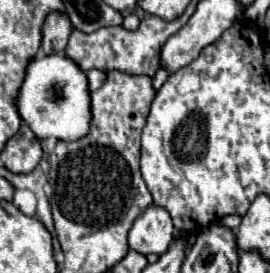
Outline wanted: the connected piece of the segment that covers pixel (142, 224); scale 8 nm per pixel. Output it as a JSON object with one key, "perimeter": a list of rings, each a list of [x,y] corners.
{"perimeter":[[[149,207],[129,231],[129,247],[141,255],[163,255],[175,237],[169,213],[161,207]]]}

